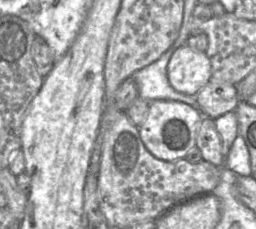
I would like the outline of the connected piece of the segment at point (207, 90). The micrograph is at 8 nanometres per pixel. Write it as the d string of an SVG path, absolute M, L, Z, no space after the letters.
M210 81L196 95L200 112L204 117L213 120L234 111L239 103L239 95L235 85Z

